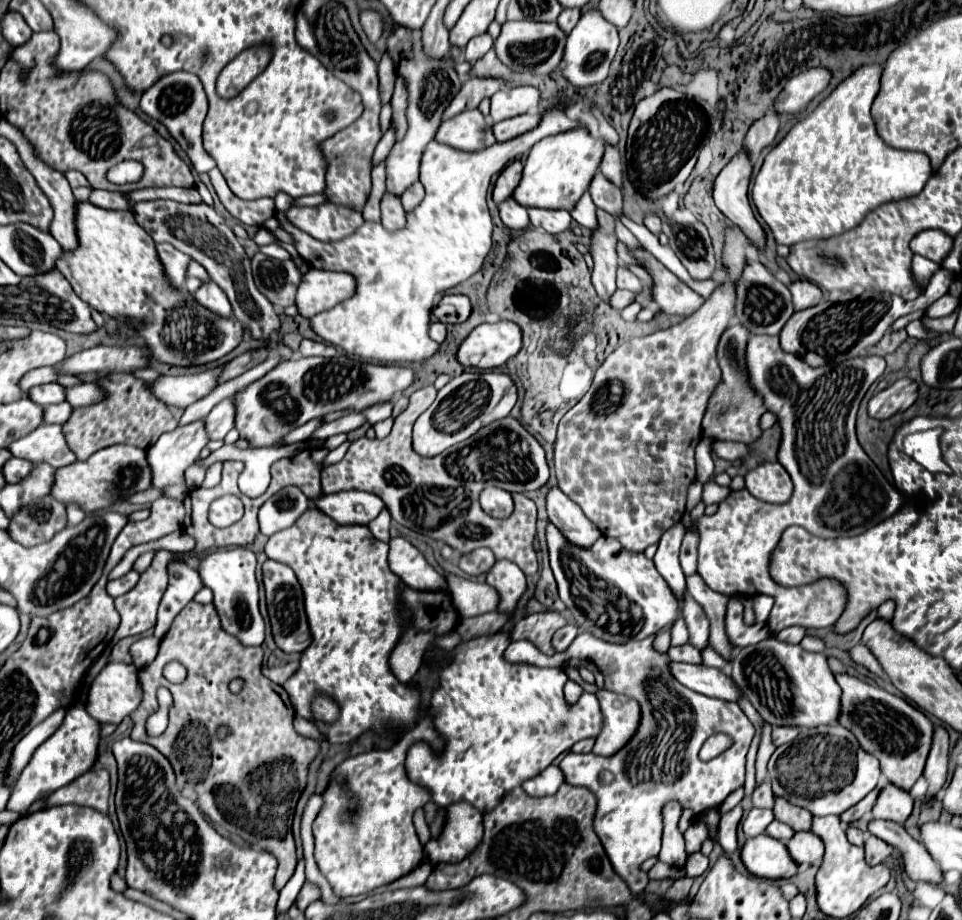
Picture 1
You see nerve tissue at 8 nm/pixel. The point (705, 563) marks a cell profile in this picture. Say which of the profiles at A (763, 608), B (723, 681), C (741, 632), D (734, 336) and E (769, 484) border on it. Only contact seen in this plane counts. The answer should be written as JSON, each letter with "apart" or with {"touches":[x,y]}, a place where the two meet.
{"A":{"touches":[772,604]},"B":"apart","C":{"touches":[768,629]},"D":{"touches":[749,376]},"E":{"touches":[770,502]}}

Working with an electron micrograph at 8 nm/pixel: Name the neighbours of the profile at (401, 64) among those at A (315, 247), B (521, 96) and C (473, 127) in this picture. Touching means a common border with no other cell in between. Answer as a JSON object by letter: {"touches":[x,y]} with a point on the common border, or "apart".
{"A":{"touches":[421,157]},"B":"apart","C":{"touches":[437,129]}}

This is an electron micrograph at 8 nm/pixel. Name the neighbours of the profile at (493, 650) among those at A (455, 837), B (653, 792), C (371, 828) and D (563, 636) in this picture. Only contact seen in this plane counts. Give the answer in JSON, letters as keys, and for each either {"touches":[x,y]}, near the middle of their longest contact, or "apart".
{"A":{"touches":[467,802]},"B":{"touches":[527,663]},"C":{"touches":[431,748]},"D":"apart"}

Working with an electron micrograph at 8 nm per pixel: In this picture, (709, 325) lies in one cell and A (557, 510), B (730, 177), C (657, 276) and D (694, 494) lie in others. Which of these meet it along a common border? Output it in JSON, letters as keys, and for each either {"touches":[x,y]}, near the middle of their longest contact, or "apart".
{"A":{"touches":[581,509]},"B":{"touches":[741,230]},"C":{"touches":[693,311]},"D":{"touches":[686,495]}}

